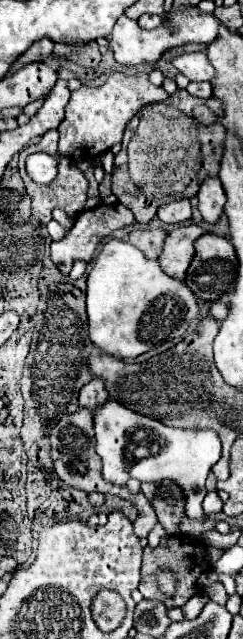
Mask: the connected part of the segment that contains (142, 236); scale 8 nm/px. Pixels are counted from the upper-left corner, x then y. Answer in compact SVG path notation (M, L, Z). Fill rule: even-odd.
M154 228L154 230L134 230L130 232L130 242L134 242L134 246L138 246L140 250L144 250L144 254L148 258L158 258L162 248L164 248L164 240L166 240L166 230L162 228Z

